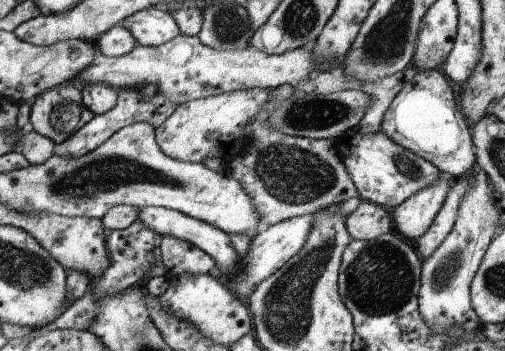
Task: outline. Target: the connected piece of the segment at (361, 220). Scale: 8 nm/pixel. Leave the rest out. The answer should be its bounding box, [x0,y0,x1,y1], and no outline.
[347,201,392,240]

